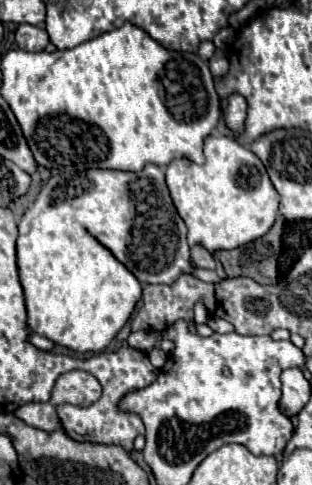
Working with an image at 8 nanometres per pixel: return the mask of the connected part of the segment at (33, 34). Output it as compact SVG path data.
M20 24L16 30L16 44L20 50L26 52L40 52L48 46L48 34L42 26Z

